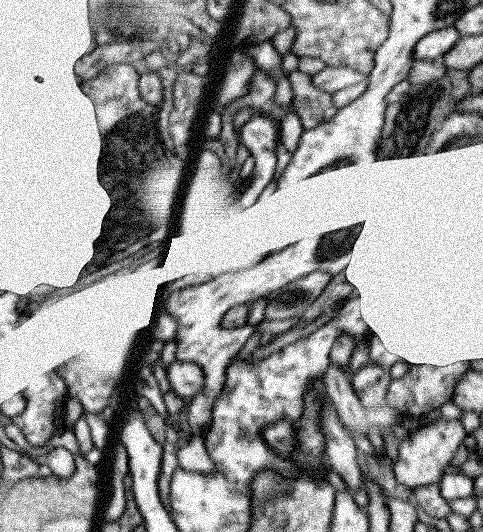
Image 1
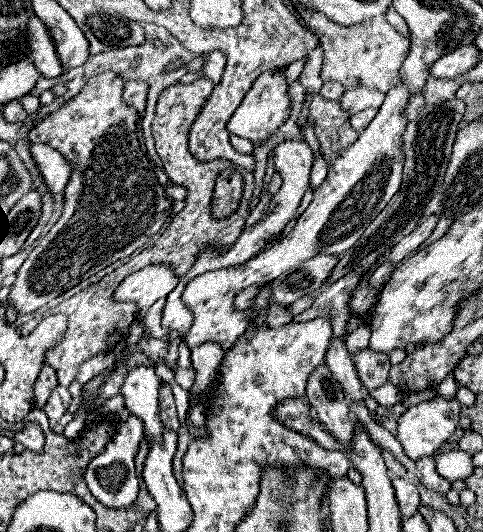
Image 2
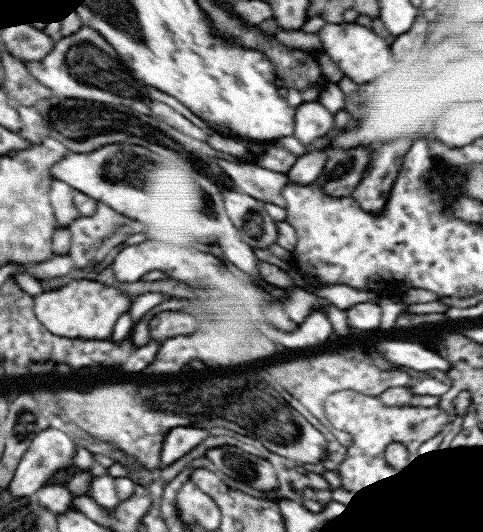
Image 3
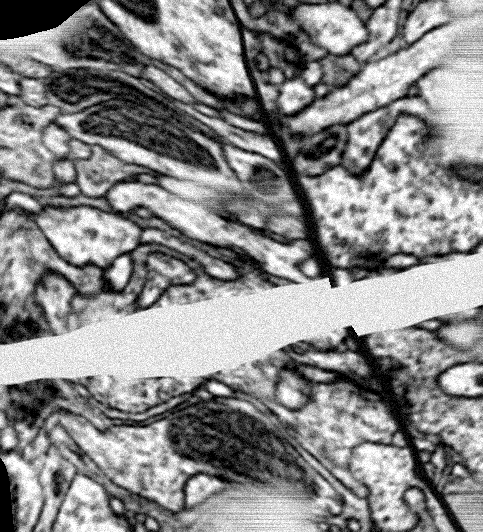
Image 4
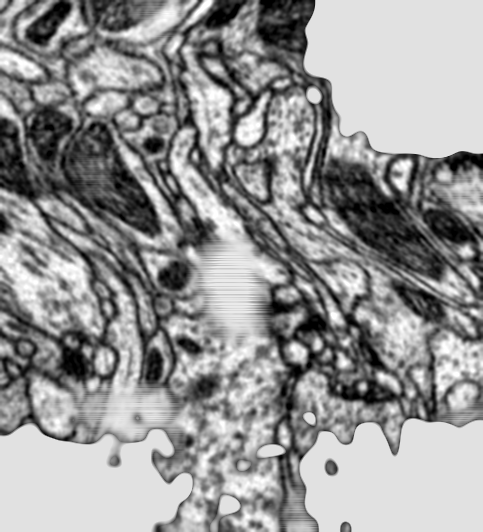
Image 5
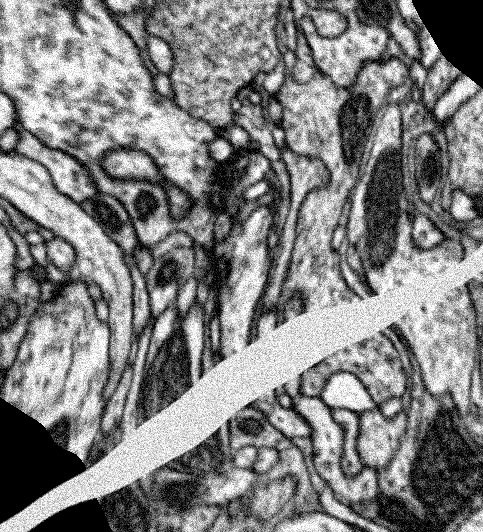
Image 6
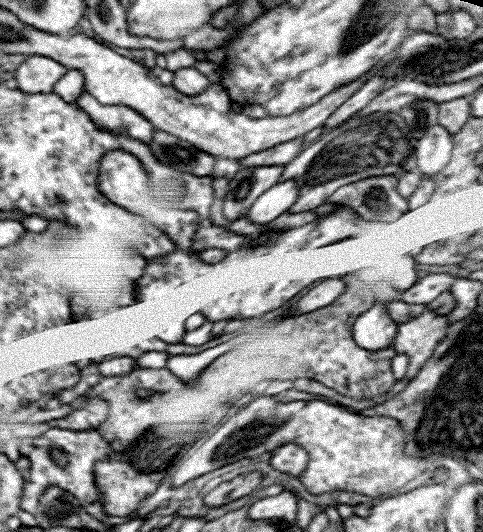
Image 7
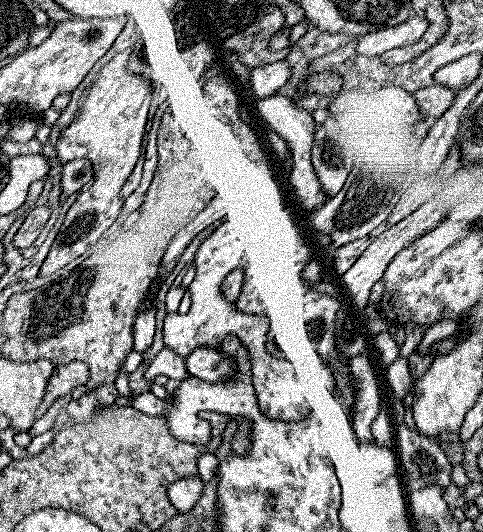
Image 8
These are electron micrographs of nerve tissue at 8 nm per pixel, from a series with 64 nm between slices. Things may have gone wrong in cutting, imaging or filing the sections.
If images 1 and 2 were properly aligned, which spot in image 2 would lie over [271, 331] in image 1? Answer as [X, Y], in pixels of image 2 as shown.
[278, 315]

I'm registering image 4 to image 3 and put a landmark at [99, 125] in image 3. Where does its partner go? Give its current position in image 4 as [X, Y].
[97, 90]

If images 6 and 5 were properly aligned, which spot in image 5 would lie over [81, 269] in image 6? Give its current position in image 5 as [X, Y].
[108, 336]

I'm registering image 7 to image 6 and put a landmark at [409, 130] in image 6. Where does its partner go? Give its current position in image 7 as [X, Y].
[190, 493]

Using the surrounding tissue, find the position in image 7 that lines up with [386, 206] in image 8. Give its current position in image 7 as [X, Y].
[345, 134]

